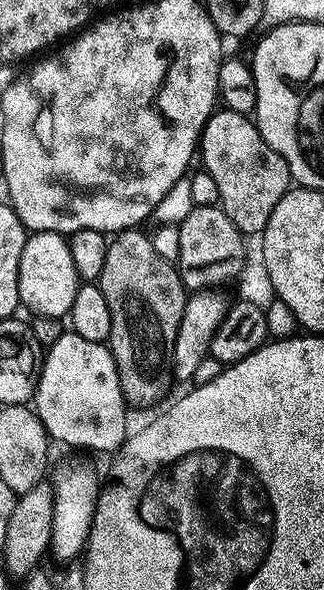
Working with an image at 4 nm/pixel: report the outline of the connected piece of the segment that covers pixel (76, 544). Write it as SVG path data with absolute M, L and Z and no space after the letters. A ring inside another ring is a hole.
M63 459L56 467L54 464L49 475L49 482L53 497L49 551L52 556L55 554L61 562L65 563L64 565L67 565L84 554L87 538L93 525L93 513L97 509L101 482L99 483L99 475L95 472L94 465L86 463L83 459Z

